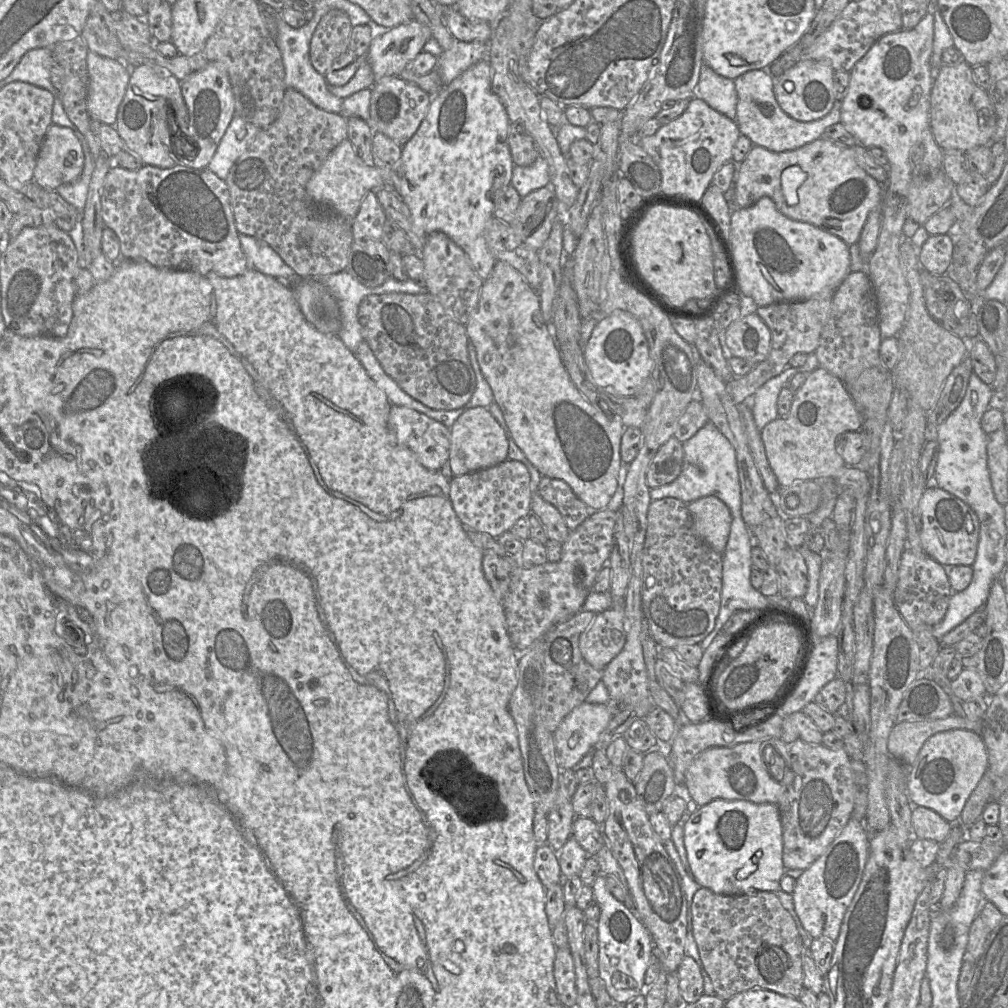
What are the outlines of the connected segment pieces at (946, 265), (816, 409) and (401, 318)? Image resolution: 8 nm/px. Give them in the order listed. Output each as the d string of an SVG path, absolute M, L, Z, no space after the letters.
M949 234L930 235L918 248L920 268L933 275L947 274L953 260L954 238Z
M819 366L815 370L813 370L808 378L806 379L803 386L796 391L793 399L793 403L790 409L788 416L779 416L774 421L768 423L762 430L761 430L761 437L765 446L766 455L769 461L769 464L778 479L778 483L781 487L790 486L796 482L803 481L803 480L815 480L815 479L834 479L836 472L841 469L843 466L846 466L846 463L842 456L837 451L837 439L845 432L853 432L853 431L860 431L862 430L864 425L864 419L862 413L856 403L854 402L853 398L850 396L849 392L847 391L844 383L835 375L824 369L823 367Z
M428 291L365 297L358 310L362 335L383 370L414 399L436 410L464 407L476 389L465 325L456 321Z

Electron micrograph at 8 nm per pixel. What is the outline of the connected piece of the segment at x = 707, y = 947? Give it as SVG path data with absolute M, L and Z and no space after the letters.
M700 887L693 896L690 913L693 936L716 996L727 1001L740 992L762 988L798 998L803 988L802 941L794 920L774 892L723 895Z

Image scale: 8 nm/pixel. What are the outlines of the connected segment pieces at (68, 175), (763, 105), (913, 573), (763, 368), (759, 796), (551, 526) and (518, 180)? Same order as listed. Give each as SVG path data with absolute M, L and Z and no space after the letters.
M51 124L44 136L38 153L33 181L44 190L56 190L60 185L76 181L84 166L84 154L74 132L64 126Z
M768 66L741 74L734 79L734 84L737 92L736 123L740 133L747 136L753 145L773 152L795 150L821 138L827 127L840 122L841 101L837 99L830 112L817 120L803 122L787 115L776 100L774 77L770 75Z
M906 546L902 552L893 601L902 619L911 628L934 627L943 619L950 597L954 593L947 575L947 568L925 553Z
M823 292L812 298L794 301L779 302L755 309L771 332L771 348L767 358L754 366L753 370L743 377L734 377L726 382L726 391L736 405L741 404L768 380L782 373L788 366L791 358L797 353L815 353L822 330L828 320L834 292Z
M763 737L754 742L732 747L711 747L697 755L685 771L685 786L692 800L700 807L716 799L746 800L755 804L777 805L784 791L791 787L791 783L784 784L783 776L769 774L762 761L762 750L768 745L776 749L772 752L775 758L771 760L776 766L790 766L791 758L789 744L781 739L771 738Z
M539 493L532 496L531 513L536 515L543 524L549 541L561 544L568 538L570 530L559 510L551 503L544 500Z
M538 157L530 166L514 165L511 185L522 198L539 188L549 185L549 183L549 167L543 157Z

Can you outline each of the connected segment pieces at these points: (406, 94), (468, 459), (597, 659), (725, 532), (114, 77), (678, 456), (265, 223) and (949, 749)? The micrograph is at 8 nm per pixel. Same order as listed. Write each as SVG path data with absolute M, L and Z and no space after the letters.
M399 76L383 77L371 89L369 123L374 131L383 133L402 147L418 130L428 112L432 96Z
M485 407L466 410L450 429L449 465L454 476L476 472L508 460L509 443L503 429Z
M615 603L611 608L597 613L591 625L581 634L580 651L585 661L592 667L603 670L623 649L626 642L624 617L623 604Z
M706 496L687 504L691 514L696 534L714 551L722 554L725 550L730 529L732 516L727 505L716 496Z
M88 51L89 116L103 124L114 126L117 112L130 79L131 68L122 61L112 60Z
M672 437L661 446L648 467L648 487L652 489L672 483L680 475L682 463L683 443Z
M286 88L276 120L255 136L247 150L236 160L226 178L235 226L239 234L268 243L293 269L296 278L323 277L345 270L353 243L351 221L317 206L306 192L306 184L330 153L348 135L347 119L338 113L315 106L302 93Z
M954 729L931 736L922 746L915 762L908 767L907 790L912 803L940 814L950 823L957 823L967 799L988 769L988 754L981 735L975 731Z

